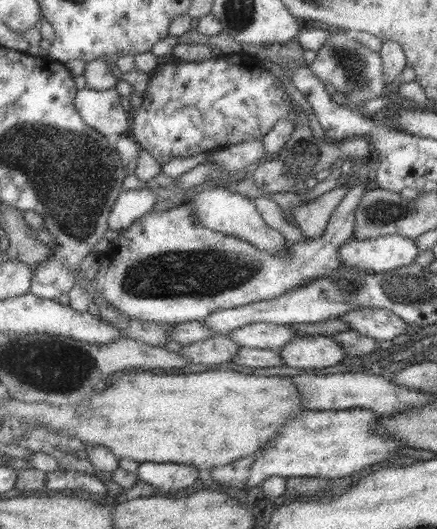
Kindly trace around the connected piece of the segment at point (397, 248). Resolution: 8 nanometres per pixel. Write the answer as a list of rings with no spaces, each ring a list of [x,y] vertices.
[[[399,234],[372,239],[348,239],[337,250],[341,266],[363,272],[388,272],[411,264],[418,254],[412,238]]]

